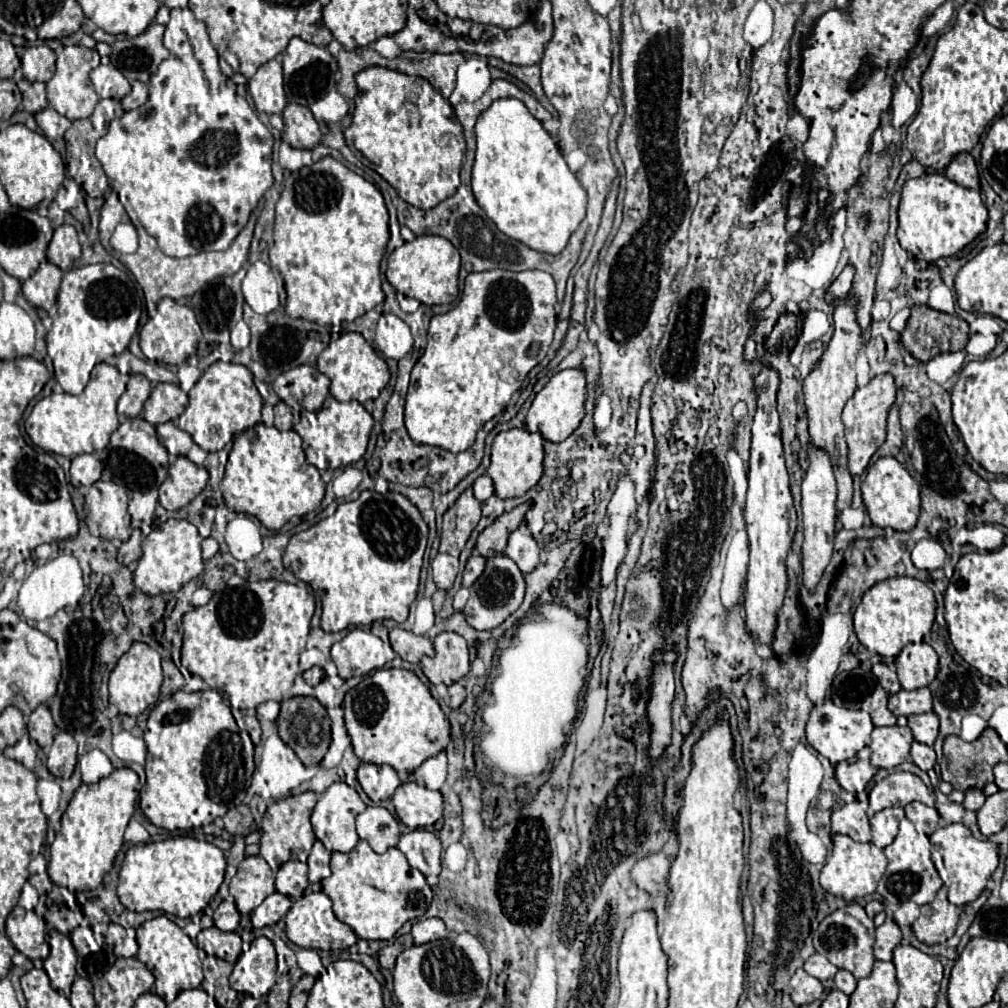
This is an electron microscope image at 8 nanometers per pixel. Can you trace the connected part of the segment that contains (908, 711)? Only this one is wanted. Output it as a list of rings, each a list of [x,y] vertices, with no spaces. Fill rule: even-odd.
[[[929,687],[915,689],[915,691],[905,691],[901,689],[899,693],[889,697],[889,709],[893,715],[913,715],[913,713],[927,713],[933,709],[933,699]]]

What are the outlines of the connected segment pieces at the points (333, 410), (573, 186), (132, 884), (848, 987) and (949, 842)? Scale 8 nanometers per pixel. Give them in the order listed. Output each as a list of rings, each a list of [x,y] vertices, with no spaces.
[[[331,395],[325,399],[325,403],[319,411],[315,411],[315,413],[303,411],[301,421],[295,425],[295,431],[303,439],[303,449],[305,449],[307,461],[311,465],[315,465],[319,471],[339,469],[339,467],[357,463],[365,455],[371,429],[373,429],[373,417],[367,413],[367,409],[359,401],[341,403]]]
[[[513,97],[497,99],[491,103],[489,109],[485,109],[477,117],[475,139],[477,139],[477,151],[475,151],[471,187],[475,199],[479,201],[479,207],[507,237],[517,239],[541,253],[551,253],[551,255],[561,253],[571,233],[579,227],[579,223],[585,217],[587,193],[581,187],[575,173],[567,167],[559,145],[543,129],[541,121],[535,119],[519,99]]]
[[[186,835],[157,843],[133,845],[119,871],[119,901],[129,911],[163,911],[175,917],[191,917],[205,909],[223,883],[225,855],[206,840]]]
[[[839,969],[833,981],[835,981],[835,987],[837,987],[839,991],[847,993],[847,995],[851,995],[851,993],[855,991],[855,987],[857,987],[857,979],[855,979],[849,971],[845,971],[845,969]]]
[[[951,823],[947,827],[941,827],[929,839],[933,863],[945,887],[949,889],[949,901],[959,907],[975,901],[999,865],[997,845],[991,843],[989,839],[975,839],[973,833],[963,823]]]

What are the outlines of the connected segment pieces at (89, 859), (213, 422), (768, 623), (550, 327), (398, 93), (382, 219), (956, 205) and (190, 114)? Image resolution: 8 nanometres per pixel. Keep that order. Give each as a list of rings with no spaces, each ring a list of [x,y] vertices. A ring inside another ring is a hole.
[[[115,769],[109,777],[93,785],[81,785],[69,801],[61,831],[49,847],[49,877],[53,883],[67,887],[69,891],[91,891],[103,883],[105,873],[111,871],[113,859],[123,845],[125,827],[135,813],[135,801],[139,797],[141,783],[133,769]]]
[[[215,361],[215,365],[207,367],[195,387],[189,391],[189,405],[175,423],[179,429],[187,431],[205,451],[219,451],[235,435],[259,423],[261,407],[263,399],[253,383],[251,371],[239,363]]]
[[[763,363],[761,371],[753,379],[757,395],[757,411],[753,415],[751,427],[751,459],[749,459],[749,489],[745,499],[745,523],[751,545],[751,559],[745,585],[745,613],[747,629],[755,633],[757,641],[771,643],[773,631],[777,627],[777,609],[783,603],[787,589],[785,557],[791,549],[795,535],[795,507],[789,489],[789,473],[785,469],[783,443],[781,443],[781,423],[777,411],[777,389],[779,371]]]
[[[493,269],[493,271],[481,271],[481,273],[471,273],[467,275],[465,279],[465,289],[463,289],[463,295],[461,295],[461,301],[451,309],[447,311],[445,315],[435,315],[431,319],[431,325],[429,325],[429,335],[427,335],[427,347],[421,355],[421,359],[415,363],[413,371],[411,371],[411,383],[409,383],[409,391],[407,391],[407,401],[404,406],[404,423],[409,431],[409,437],[415,441],[415,443],[423,443],[423,445],[433,445],[433,447],[441,447],[441,449],[447,449],[451,453],[461,453],[465,449],[469,449],[473,443],[475,443],[475,433],[489,421],[493,419],[495,415],[499,415],[505,405],[511,401],[513,393],[519,391],[523,379],[527,377],[527,373],[537,365],[541,363],[541,359],[547,355],[547,349],[553,341],[553,331],[555,331],[555,281],[549,273],[545,271],[521,271],[521,273],[513,273],[513,271],[501,271],[501,269]]]
[[[371,65],[355,73],[355,83],[355,107],[351,125],[343,131],[345,141],[353,141],[353,147],[391,187],[395,187],[399,197],[409,205],[419,209],[431,209],[451,197],[459,187],[459,171],[465,155],[465,139],[451,103],[443,99],[443,95],[433,89],[423,77],[411,77],[379,65]]]
[[[323,157],[311,167],[303,167],[287,177],[275,209],[274,223],[275,241],[269,250],[269,258],[285,281],[285,311],[289,317],[337,325],[341,321],[353,321],[383,303],[381,259],[389,241],[389,215],[385,199],[373,183],[349,171],[333,157]]]
[[[925,173],[923,177],[905,183],[899,203],[897,237],[903,249],[915,259],[933,263],[939,257],[951,257],[969,245],[987,225],[987,207],[981,195],[973,189],[961,187],[939,173]]]
[[[171,9],[163,45],[171,55],[149,81],[149,101],[111,121],[107,135],[97,141],[97,159],[113,189],[118,191],[131,222],[145,227],[145,231],[157,239],[165,255],[187,257],[201,251],[223,251],[247,225],[251,211],[273,185],[273,135],[259,121],[247,99],[235,93],[235,83],[221,73],[207,27],[195,19],[191,9]]]

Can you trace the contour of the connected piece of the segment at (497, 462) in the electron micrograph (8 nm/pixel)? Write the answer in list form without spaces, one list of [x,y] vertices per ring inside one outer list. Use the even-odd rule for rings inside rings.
[[[509,429],[499,433],[491,447],[491,465],[487,475],[495,483],[495,495],[501,499],[519,497],[527,493],[543,475],[543,437],[539,433],[529,433],[527,429]]]

